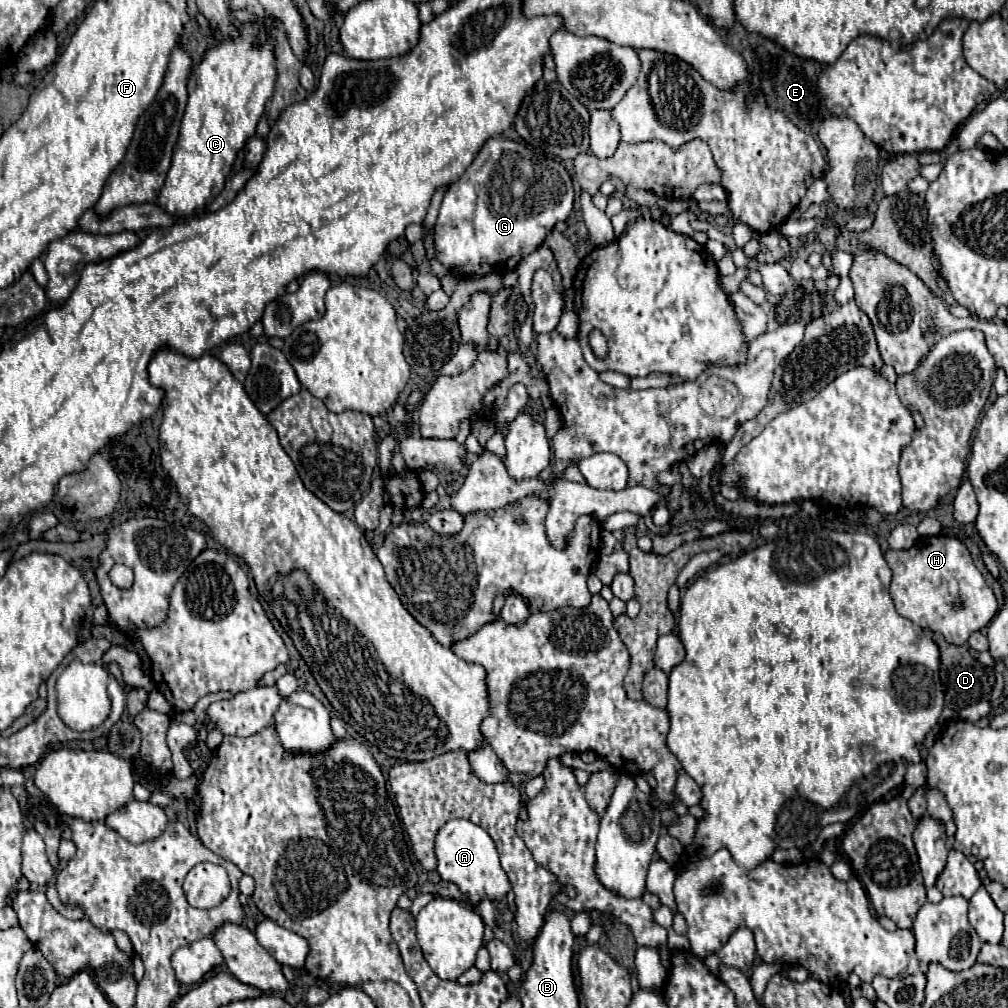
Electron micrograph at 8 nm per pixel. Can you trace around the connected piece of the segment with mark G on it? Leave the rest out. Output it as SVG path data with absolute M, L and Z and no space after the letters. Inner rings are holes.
M501 136L487 140L481 152L477 154L473 166L467 168L467 172L447 188L439 209L439 218L435 224L437 260L461 274L483 276L491 272L505 274L509 270L515 270L525 256L529 256L533 250L541 246L541 240L547 236L547 232L551 232L555 222L567 220L573 210L575 192L573 192L573 180L567 168L553 158L545 158L543 154L535 156L533 150L529 150L519 142L513 142ZM461 220L463 220L463 226L469 224L473 230L463 230Z

